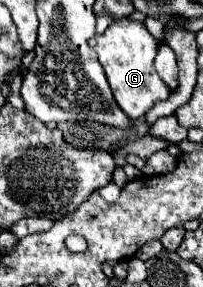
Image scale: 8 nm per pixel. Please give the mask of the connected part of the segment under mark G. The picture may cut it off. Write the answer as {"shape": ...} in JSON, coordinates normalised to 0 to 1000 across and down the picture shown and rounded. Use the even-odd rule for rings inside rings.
{"shape":[[[586,66],[557,73],[507,122],[468,122],[438,157],[478,178],[488,220],[527,261],[527,282],[547,296],[557,338],[576,366],[616,387],[635,415],[704,408],[773,352],[803,352],[833,338],[833,303],[813,282],[773,261],[754,233],[754,206],[773,192],[773,150],[734,122],[704,80],[645,73],[645,66]]]}

